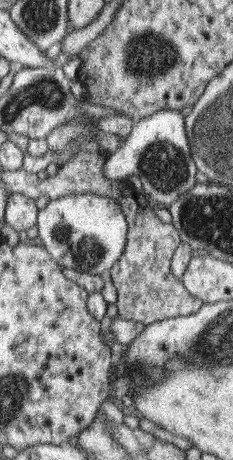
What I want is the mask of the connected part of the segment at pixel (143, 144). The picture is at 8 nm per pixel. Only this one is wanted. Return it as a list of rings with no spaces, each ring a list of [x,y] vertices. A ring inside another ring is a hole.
[[[161,110],[133,124],[132,131],[122,146],[106,157],[102,176],[106,180],[121,181],[128,176],[140,179],[142,190],[152,195],[152,201],[169,207],[177,195],[193,190],[196,183],[196,165],[190,155],[190,145],[184,131],[184,117],[178,110]]]

